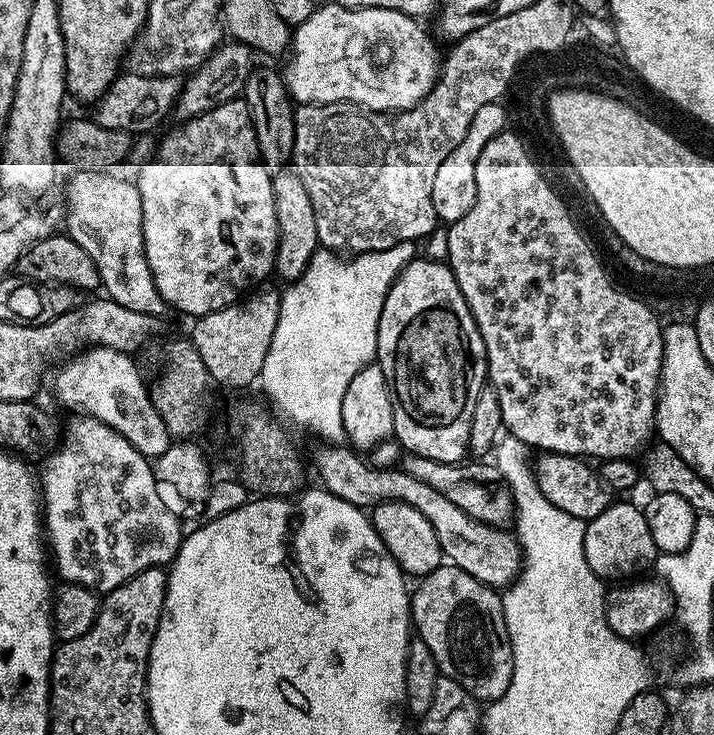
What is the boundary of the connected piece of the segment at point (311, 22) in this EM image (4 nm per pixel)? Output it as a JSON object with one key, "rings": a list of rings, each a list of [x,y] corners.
{"rings":[[[338,2],[313,7],[306,22],[295,25],[292,43],[283,61],[282,75],[288,94],[297,105],[355,104],[370,112],[395,114],[421,104],[436,85],[442,52],[436,49],[421,21],[389,8],[347,8]]]}

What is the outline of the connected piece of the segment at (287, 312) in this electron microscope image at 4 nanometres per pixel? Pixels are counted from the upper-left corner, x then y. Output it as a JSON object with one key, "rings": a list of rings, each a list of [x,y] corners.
{"rings":[[[407,240],[384,252],[362,252],[355,258],[318,250],[302,275],[283,289],[277,329],[258,379],[277,413],[321,436],[321,441],[345,439],[342,394],[354,374],[376,360],[378,322],[386,294],[403,268],[417,259],[416,248]]]}

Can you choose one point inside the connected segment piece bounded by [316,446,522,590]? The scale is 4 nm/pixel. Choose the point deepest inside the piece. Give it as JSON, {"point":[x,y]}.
{"point":[493,555]}

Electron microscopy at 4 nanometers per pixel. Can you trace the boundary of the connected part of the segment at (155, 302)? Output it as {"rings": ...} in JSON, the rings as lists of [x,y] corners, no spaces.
{"rings":[[[77,171],[75,175],[68,184],[67,236],[94,258],[103,291],[108,291],[107,299],[126,306],[126,310],[138,310],[138,314],[163,317],[166,305],[162,294],[158,294],[158,286],[154,286],[150,262],[146,262],[140,191],[135,183],[107,171]]]}

